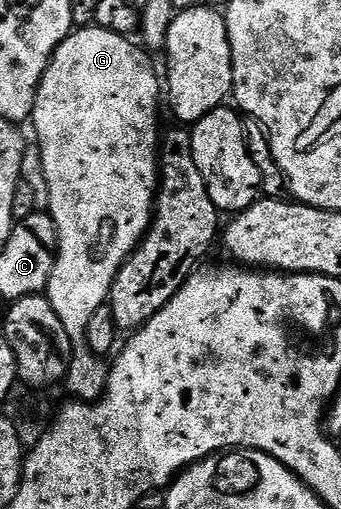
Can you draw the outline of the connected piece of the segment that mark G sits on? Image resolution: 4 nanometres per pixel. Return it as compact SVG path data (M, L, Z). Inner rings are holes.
M80 27L69 33L67 39L56 48L56 54L46 67L46 71L40 80L40 86L34 99L34 107L30 118L30 125L36 128L38 148L42 155L42 171L46 171L46 183L50 187L50 203L47 212L56 225L56 235L58 238L58 252L56 254L56 266L48 280L46 296L48 302L54 307L58 319L62 319L62 327L66 327L66 335L70 335L72 340L72 362L68 368L66 386L72 392L73 398L85 403L100 400L104 396L104 388L108 382L109 362L103 357L96 357L90 351L88 344L88 324L90 315L98 311L108 300L108 293L112 290L114 279L118 275L120 268L124 266L128 257L139 247L148 232L154 216L154 206L158 189L158 150L162 140L162 128L160 129L160 101L162 105L162 77L156 74L156 69L152 66L152 61L147 57L139 44L135 45L135 40L118 35L114 31L106 31L99 27Z

